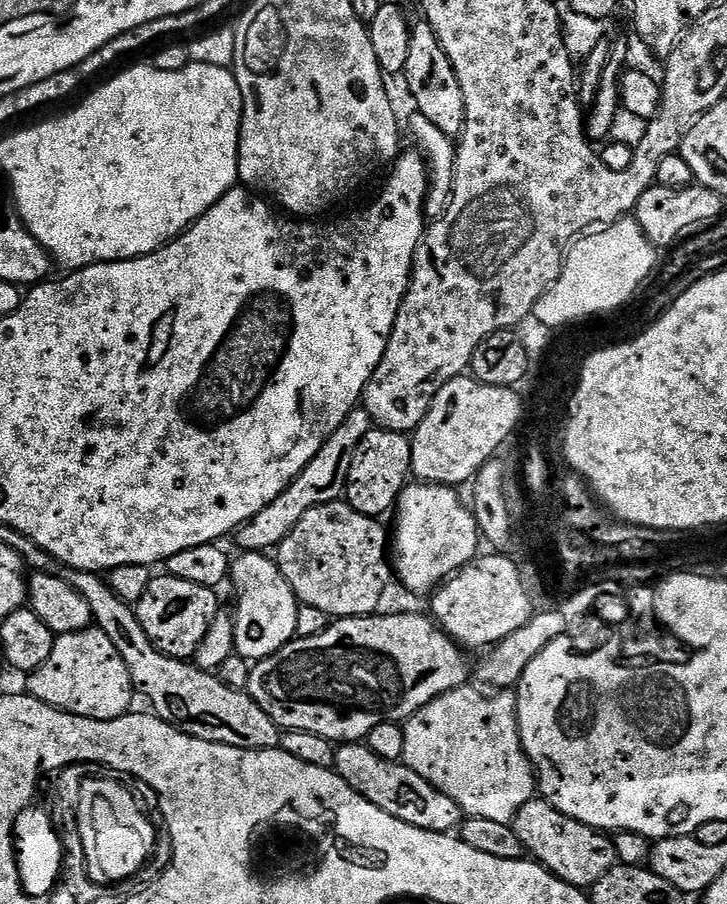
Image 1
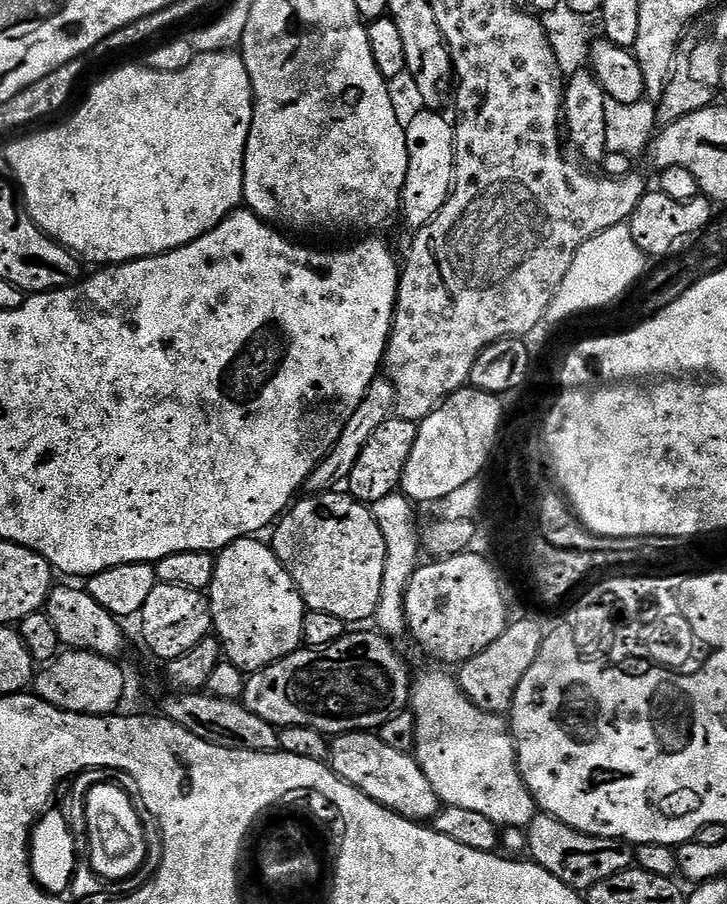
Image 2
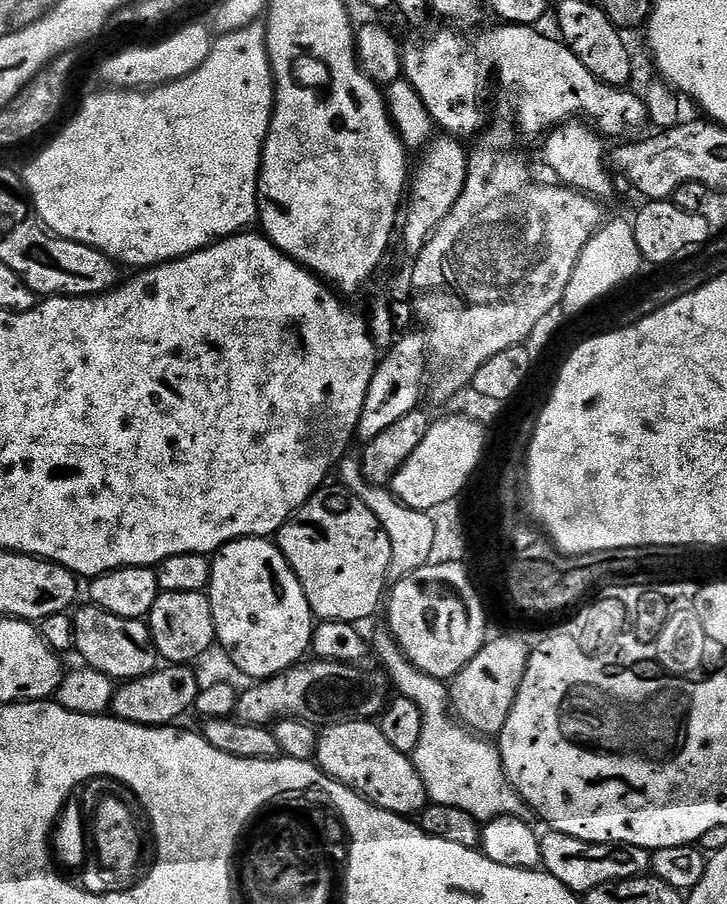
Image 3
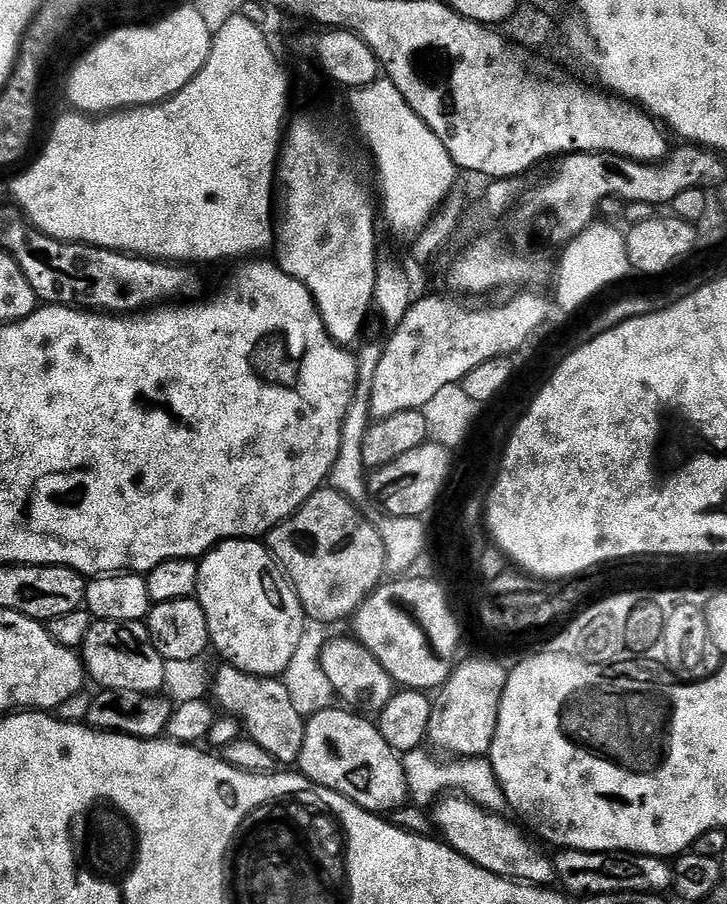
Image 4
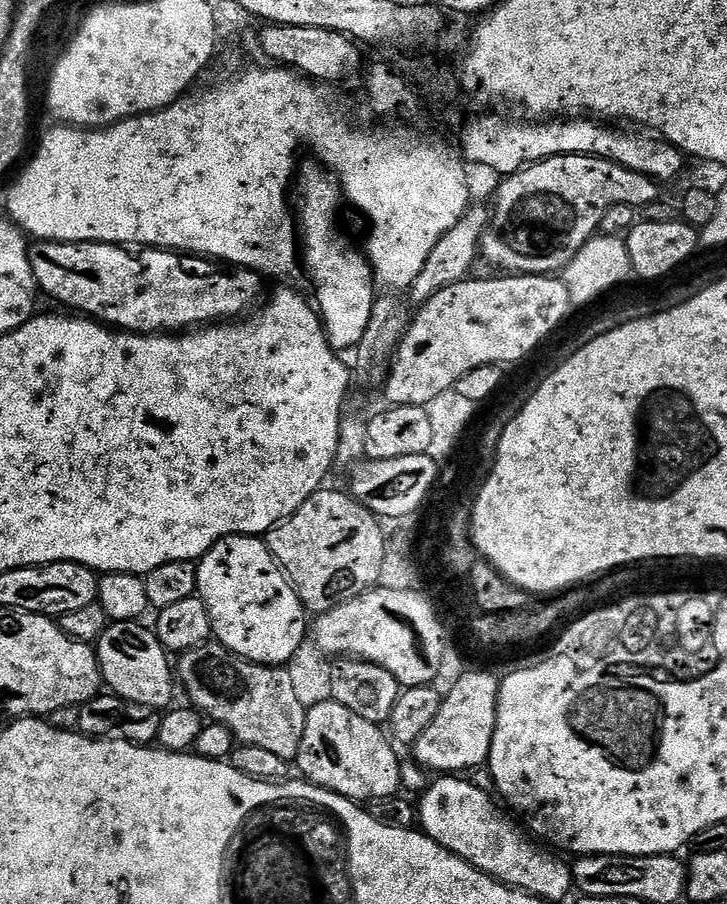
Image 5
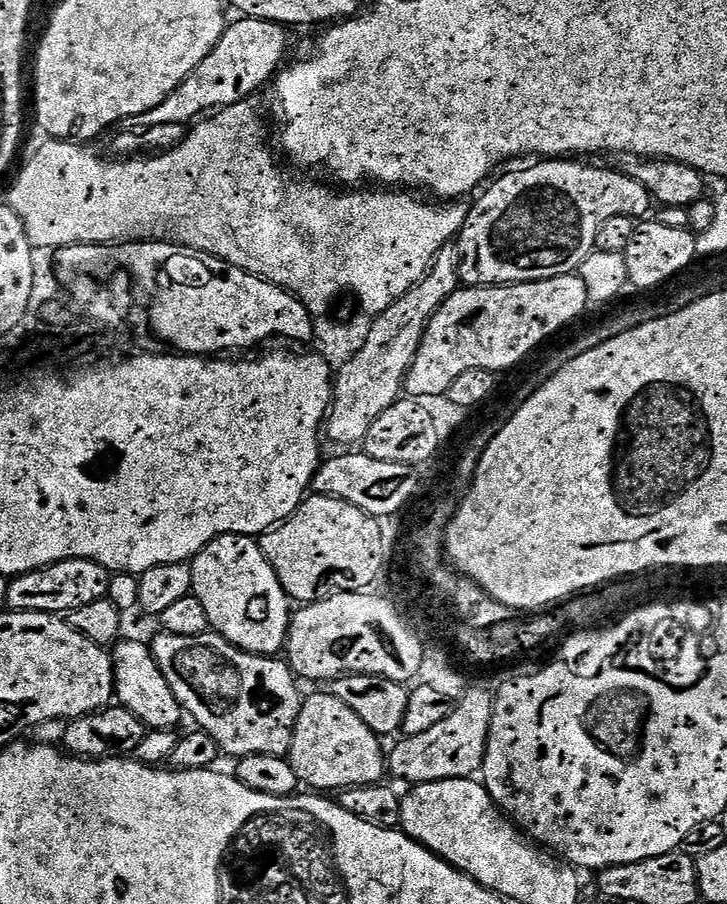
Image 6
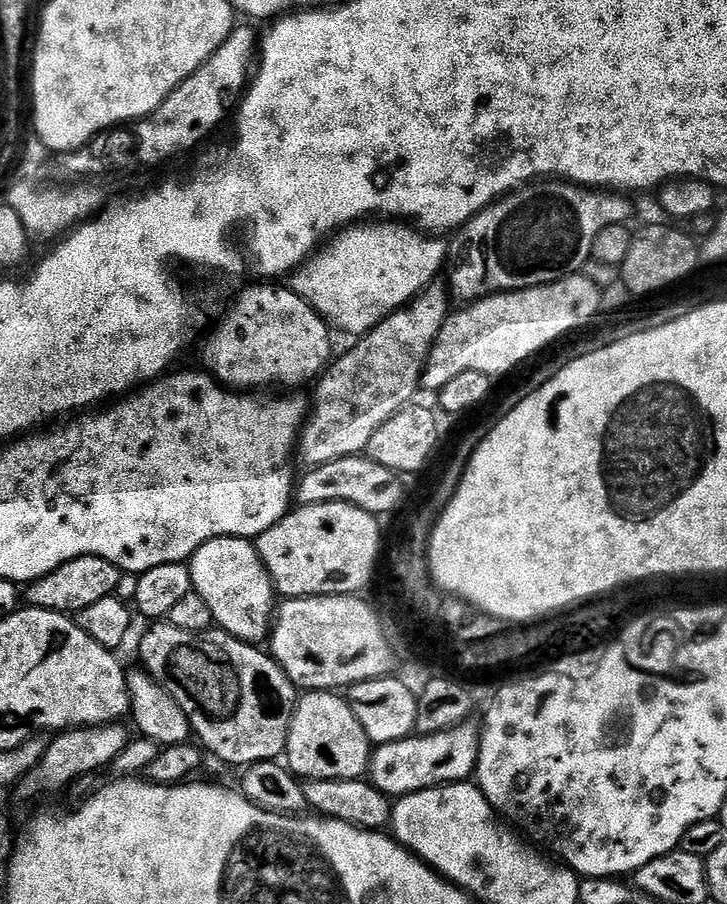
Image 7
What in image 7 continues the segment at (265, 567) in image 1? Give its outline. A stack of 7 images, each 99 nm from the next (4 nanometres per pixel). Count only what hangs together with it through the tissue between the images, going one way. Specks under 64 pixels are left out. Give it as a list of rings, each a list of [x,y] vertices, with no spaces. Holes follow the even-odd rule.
[[[219,536],[208,540],[192,555],[188,565],[193,591],[205,599],[217,627],[249,642],[260,642],[269,635],[276,591],[255,545],[247,537]]]

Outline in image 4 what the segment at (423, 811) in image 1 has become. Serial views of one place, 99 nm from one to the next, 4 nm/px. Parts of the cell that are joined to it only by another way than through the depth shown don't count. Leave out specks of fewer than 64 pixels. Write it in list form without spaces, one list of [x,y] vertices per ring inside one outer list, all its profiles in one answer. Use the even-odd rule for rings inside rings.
[[[333,706],[307,717],[299,771],[329,792],[340,792],[365,812],[387,814],[405,807],[410,797],[403,759],[388,745],[386,738],[382,738],[373,721],[371,724],[363,720],[368,719],[363,715],[339,707]]]

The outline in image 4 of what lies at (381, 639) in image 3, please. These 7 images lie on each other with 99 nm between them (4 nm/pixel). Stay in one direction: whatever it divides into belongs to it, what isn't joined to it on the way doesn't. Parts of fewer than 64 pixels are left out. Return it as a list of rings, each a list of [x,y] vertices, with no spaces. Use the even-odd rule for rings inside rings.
[[[424,751],[405,752],[402,756],[408,794],[413,805],[428,806],[428,803],[431,805],[433,801],[445,794],[459,794],[467,796],[469,800],[480,808],[486,809],[487,812],[500,814],[508,808],[506,794],[487,759],[440,758],[444,760],[435,760],[430,753]]]

